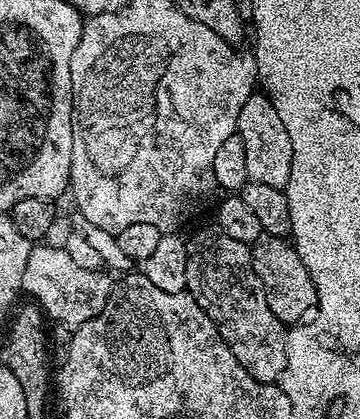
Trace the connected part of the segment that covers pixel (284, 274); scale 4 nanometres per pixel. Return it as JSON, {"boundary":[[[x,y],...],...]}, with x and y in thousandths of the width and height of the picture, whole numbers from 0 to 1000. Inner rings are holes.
{"boundary":[[[731,558],[697,582],[697,592],[700,640],[728,671],[750,747],[761,747],[761,757],[772,757],[772,766],[792,776],[822,776],[853,764],[883,723],[878,668],[869,649],[839,632],[839,613],[828,613],[819,587],[797,568]]]}

